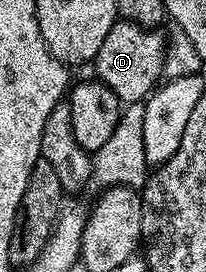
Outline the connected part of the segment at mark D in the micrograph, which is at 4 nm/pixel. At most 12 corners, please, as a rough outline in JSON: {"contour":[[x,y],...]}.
{"contour":[[114,22],[92,62],[121,103],[145,101],[164,69],[159,29]]}

